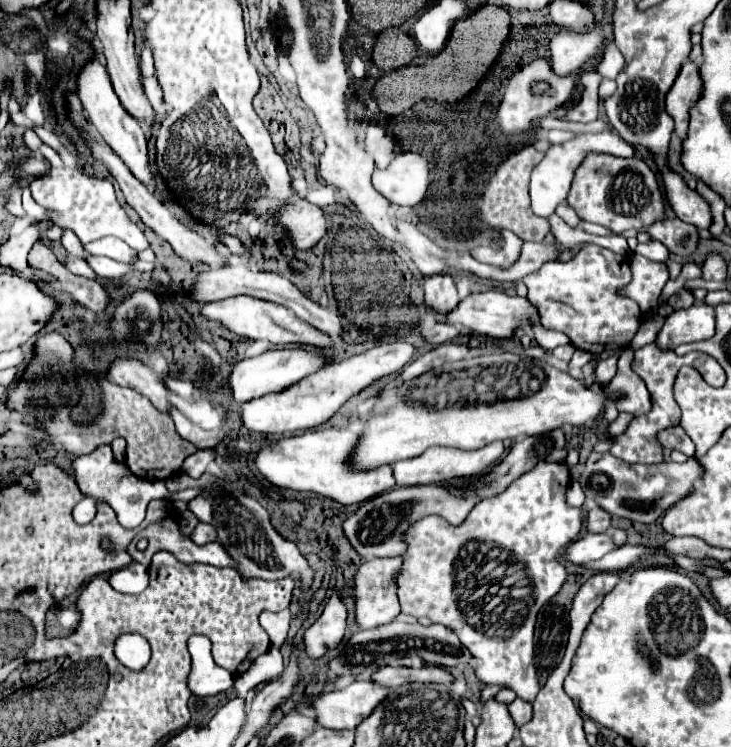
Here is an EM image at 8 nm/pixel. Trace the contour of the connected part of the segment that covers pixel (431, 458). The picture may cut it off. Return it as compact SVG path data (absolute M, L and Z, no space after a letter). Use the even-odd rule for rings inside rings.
M493 441L477 451L463 451L463 449L455 449L455 447L429 447L419 457L393 463L393 475L397 479L397 485L417 485L417 483L421 485L421 483L439 483L439 481L443 483L451 477L467 477L467 475L483 473L485 469L489 469L489 465L493 465L495 461L501 459L503 451L505 451L505 447L501 441Z

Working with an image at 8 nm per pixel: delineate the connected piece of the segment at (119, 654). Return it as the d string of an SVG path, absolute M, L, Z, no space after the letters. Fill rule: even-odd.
M123 633L115 639L113 653L121 665L133 671L141 671L151 659L149 641L139 633Z

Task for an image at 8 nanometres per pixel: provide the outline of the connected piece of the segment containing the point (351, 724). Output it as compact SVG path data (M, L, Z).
M359 679L341 691L323 693L313 701L317 709L317 723L327 729L355 729L367 719L377 705L389 695L387 687L381 687L369 679Z

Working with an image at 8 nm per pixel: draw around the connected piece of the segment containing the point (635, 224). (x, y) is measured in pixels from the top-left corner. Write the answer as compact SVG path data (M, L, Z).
M589 153L575 173L567 203L583 221L605 225L615 233L623 233L627 229L639 231L665 219L661 177L641 159Z

